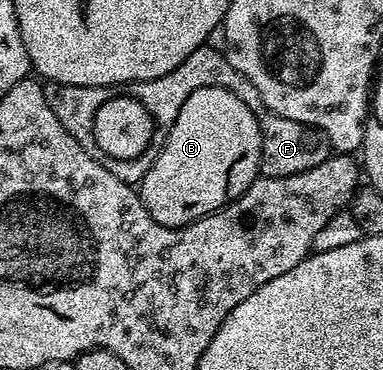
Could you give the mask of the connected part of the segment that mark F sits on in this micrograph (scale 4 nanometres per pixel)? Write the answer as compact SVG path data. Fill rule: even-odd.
M204 46L193 50L193 54L189 54L189 58L185 58L185 62L181 62L181 66L169 70L169 74L165 74L161 78L135 80L132 84L126 85L126 95L135 96L137 102L141 102L145 106L145 110L149 110L149 114L155 119L156 129L166 130L173 126L185 98L189 98L189 94L193 94L193 90L217 86L237 94L237 98L241 98L241 102L245 102L245 106L249 106L249 110L253 110L263 135L262 175L292 176L301 174L305 170L313 170L313 166L321 166L321 162L325 162L328 156L332 155L331 143L320 128L298 124L281 114L269 111L265 102L261 102L253 82L249 82L240 72L233 70L233 66L220 49L218 52L217 49L211 47Z

